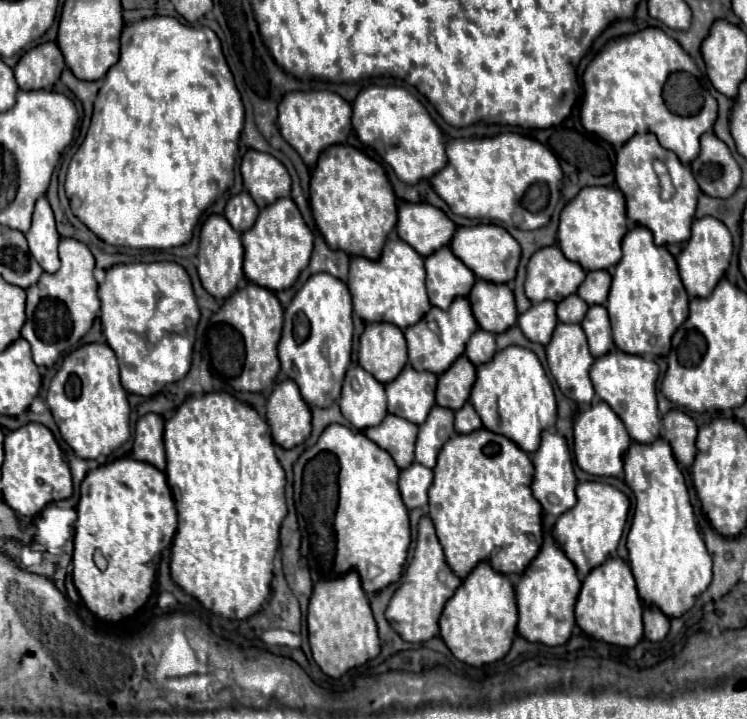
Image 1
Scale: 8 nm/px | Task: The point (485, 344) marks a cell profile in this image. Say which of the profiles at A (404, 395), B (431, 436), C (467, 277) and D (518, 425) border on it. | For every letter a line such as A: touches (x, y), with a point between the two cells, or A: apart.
A: apart
B: apart
C: apart
D: touches (488, 360)

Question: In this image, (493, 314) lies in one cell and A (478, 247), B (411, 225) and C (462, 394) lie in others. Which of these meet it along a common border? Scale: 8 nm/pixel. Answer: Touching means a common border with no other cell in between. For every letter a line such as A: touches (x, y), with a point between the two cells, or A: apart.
A: touches (493, 282)
B: apart
C: apart

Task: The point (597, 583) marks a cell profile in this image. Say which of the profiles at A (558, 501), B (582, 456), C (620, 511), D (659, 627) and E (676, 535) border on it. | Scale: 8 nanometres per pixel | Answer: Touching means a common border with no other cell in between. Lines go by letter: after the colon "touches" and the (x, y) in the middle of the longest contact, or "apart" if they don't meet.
A: apart
B: apart
C: touches (599, 565)
D: touches (642, 622)
E: touches (635, 583)

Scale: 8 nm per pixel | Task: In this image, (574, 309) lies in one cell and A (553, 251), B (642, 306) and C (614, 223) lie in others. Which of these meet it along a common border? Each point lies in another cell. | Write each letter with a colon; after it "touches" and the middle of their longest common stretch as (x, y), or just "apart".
A: touches (566, 297)
B: apart
C: apart

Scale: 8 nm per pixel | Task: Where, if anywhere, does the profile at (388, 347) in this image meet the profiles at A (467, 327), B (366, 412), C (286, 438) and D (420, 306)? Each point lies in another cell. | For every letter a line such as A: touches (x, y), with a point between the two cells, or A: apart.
A: touches (406, 346)
B: touches (370, 373)
C: apart
D: touches (386, 321)

